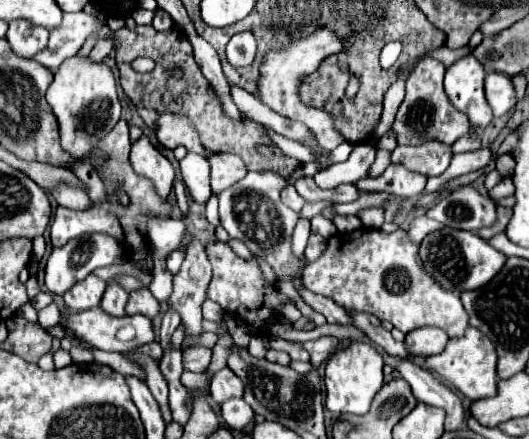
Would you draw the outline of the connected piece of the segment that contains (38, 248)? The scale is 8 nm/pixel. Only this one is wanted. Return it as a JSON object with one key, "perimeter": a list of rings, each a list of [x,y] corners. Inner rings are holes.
{"perimeter":[[[37,236],[32,240],[32,263],[39,263],[46,250],[46,241],[44,237]]]}

